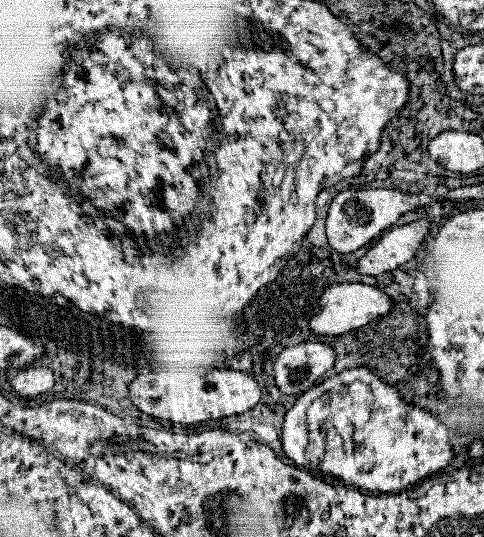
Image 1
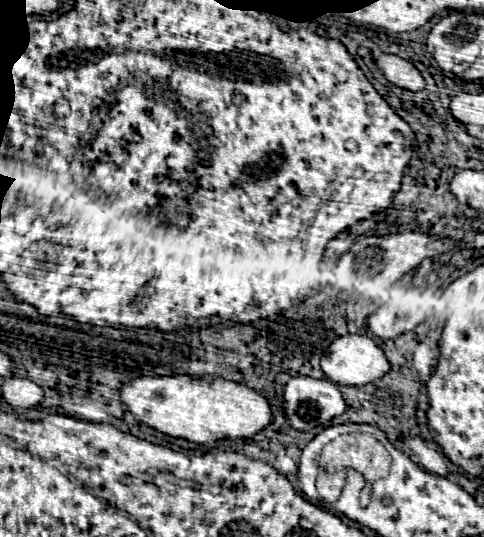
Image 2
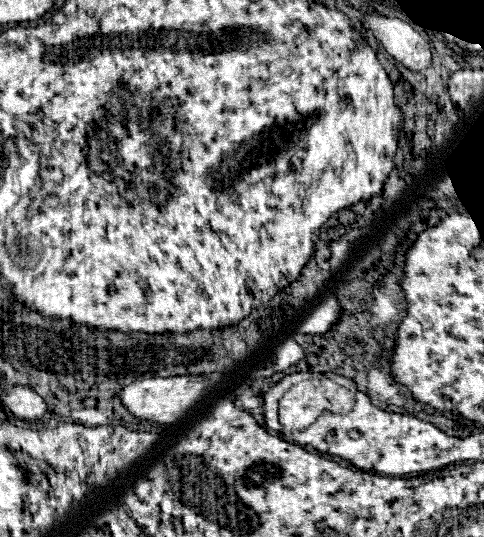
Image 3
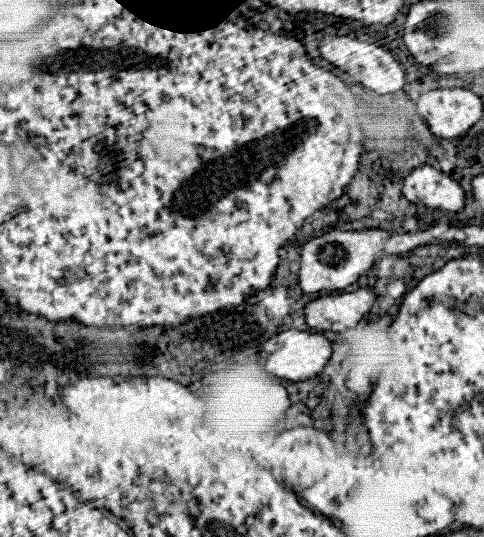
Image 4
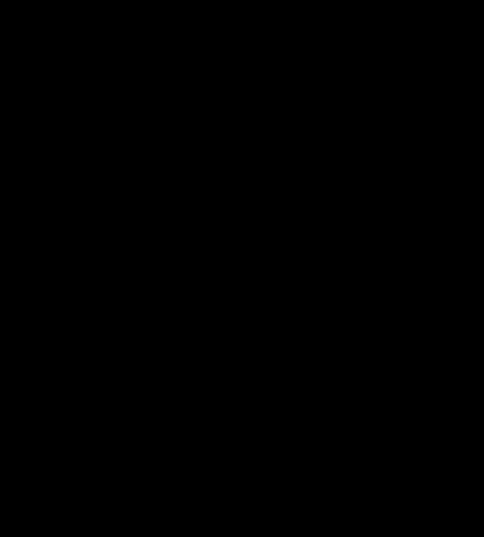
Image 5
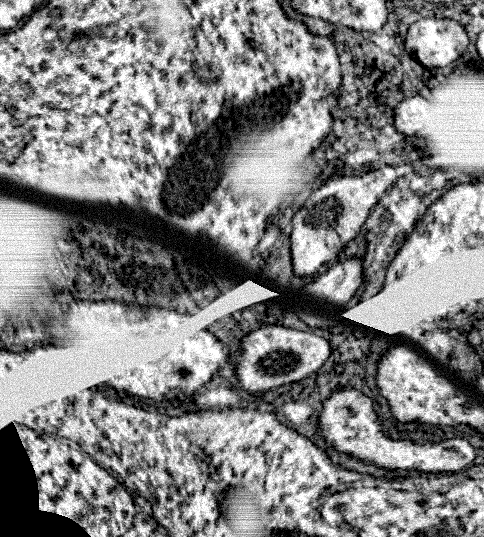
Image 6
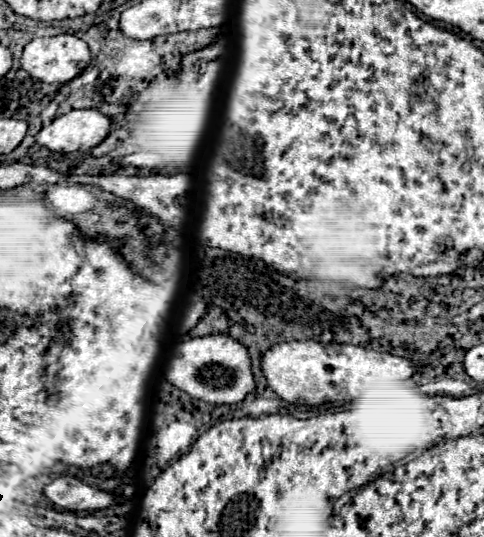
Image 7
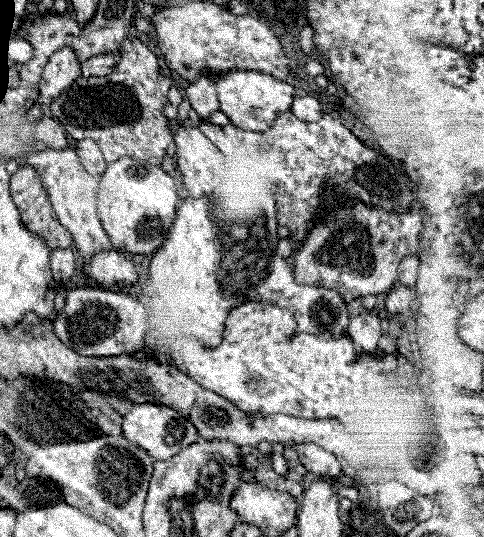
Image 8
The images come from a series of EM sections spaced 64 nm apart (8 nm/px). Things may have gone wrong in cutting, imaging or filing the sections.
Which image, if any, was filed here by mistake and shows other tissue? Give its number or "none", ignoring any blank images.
8

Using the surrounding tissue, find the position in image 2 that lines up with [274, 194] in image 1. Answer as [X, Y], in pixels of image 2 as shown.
[283, 236]

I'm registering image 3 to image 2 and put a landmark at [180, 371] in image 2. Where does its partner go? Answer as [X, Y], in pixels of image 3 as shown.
[193, 373]

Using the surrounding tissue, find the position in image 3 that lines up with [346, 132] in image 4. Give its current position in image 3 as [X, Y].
[377, 115]

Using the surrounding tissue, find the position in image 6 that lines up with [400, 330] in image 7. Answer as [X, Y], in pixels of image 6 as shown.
[69, 260]

